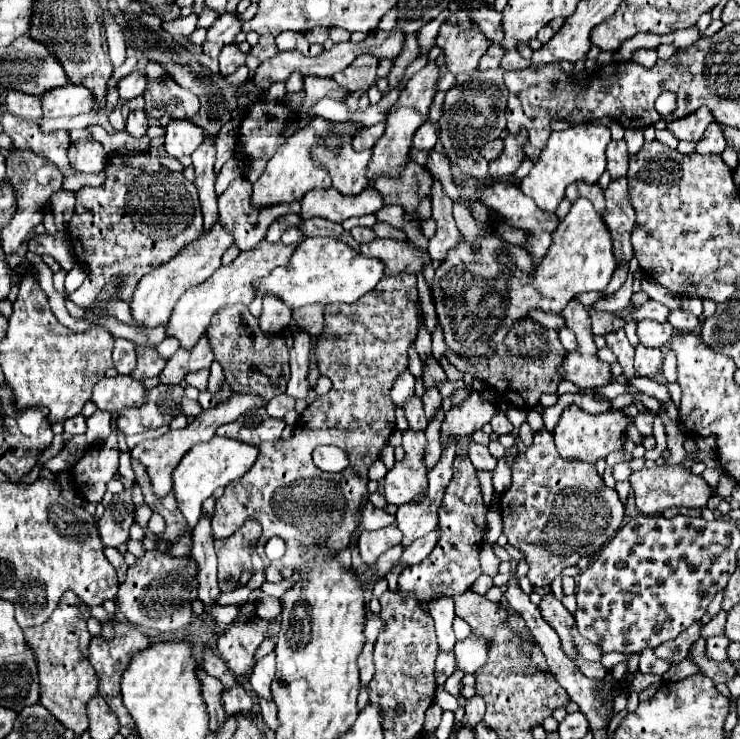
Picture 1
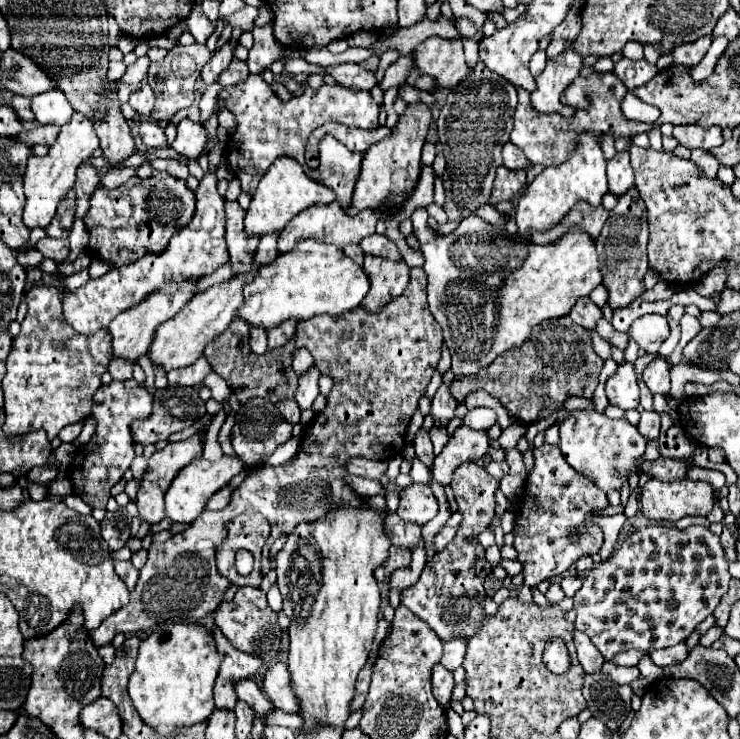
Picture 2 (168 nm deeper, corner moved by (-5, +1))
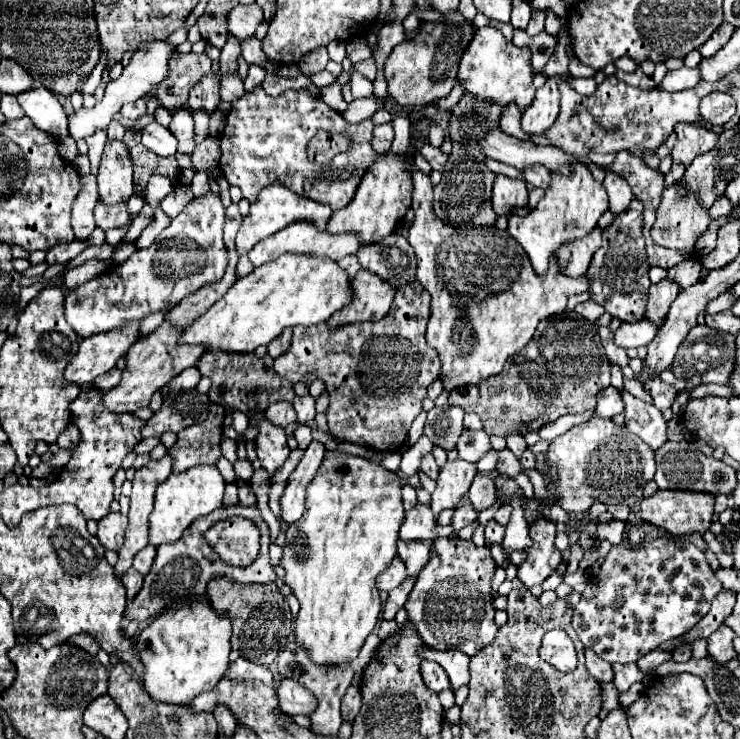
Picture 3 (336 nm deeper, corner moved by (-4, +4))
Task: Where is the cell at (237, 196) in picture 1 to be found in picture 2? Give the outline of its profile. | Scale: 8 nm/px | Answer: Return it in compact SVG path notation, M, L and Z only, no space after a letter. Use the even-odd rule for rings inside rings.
M226 202L226 242L230 250L230 262L232 262L232 272L236 274L246 274L252 270L252 258L254 250L260 242L260 238L246 238L244 232L244 210L238 206L238 202Z

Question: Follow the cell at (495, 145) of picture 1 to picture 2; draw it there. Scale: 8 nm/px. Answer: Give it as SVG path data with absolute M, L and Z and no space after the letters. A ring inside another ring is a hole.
M508 142L502 150L504 156L504 166L508 170L530 170L534 164L522 154L522 150L518 146L514 146L512 142Z

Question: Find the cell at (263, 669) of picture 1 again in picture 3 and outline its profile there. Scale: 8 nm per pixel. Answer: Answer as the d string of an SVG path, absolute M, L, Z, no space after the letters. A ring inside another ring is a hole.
M283 677L277 685L277 697L279 697L279 707L287 715L309 715L317 707L317 699L313 699L313 693L301 683Z

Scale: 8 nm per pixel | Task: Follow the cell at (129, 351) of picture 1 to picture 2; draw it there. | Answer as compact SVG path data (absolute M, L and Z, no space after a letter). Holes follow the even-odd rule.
M110 362L108 372L114 380L130 380L132 378L132 362Z

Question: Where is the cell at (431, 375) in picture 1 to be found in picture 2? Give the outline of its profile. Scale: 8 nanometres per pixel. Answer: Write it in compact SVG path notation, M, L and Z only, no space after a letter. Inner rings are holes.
M440 386L440 390L432 400L432 412L430 412L434 426L446 428L448 422L456 416L454 410L456 410L456 400L450 396L450 390L446 386Z

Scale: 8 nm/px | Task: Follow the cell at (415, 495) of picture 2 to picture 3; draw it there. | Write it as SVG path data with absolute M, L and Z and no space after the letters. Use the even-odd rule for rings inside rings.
M417 503L413 509L409 509L405 513L405 523L401 525L399 537L409 541L409 539L437 539L437 537L448 537L451 534L456 534L460 539L471 541L477 526L477 520L459 531L455 531L451 525L435 525L431 507L427 503Z

